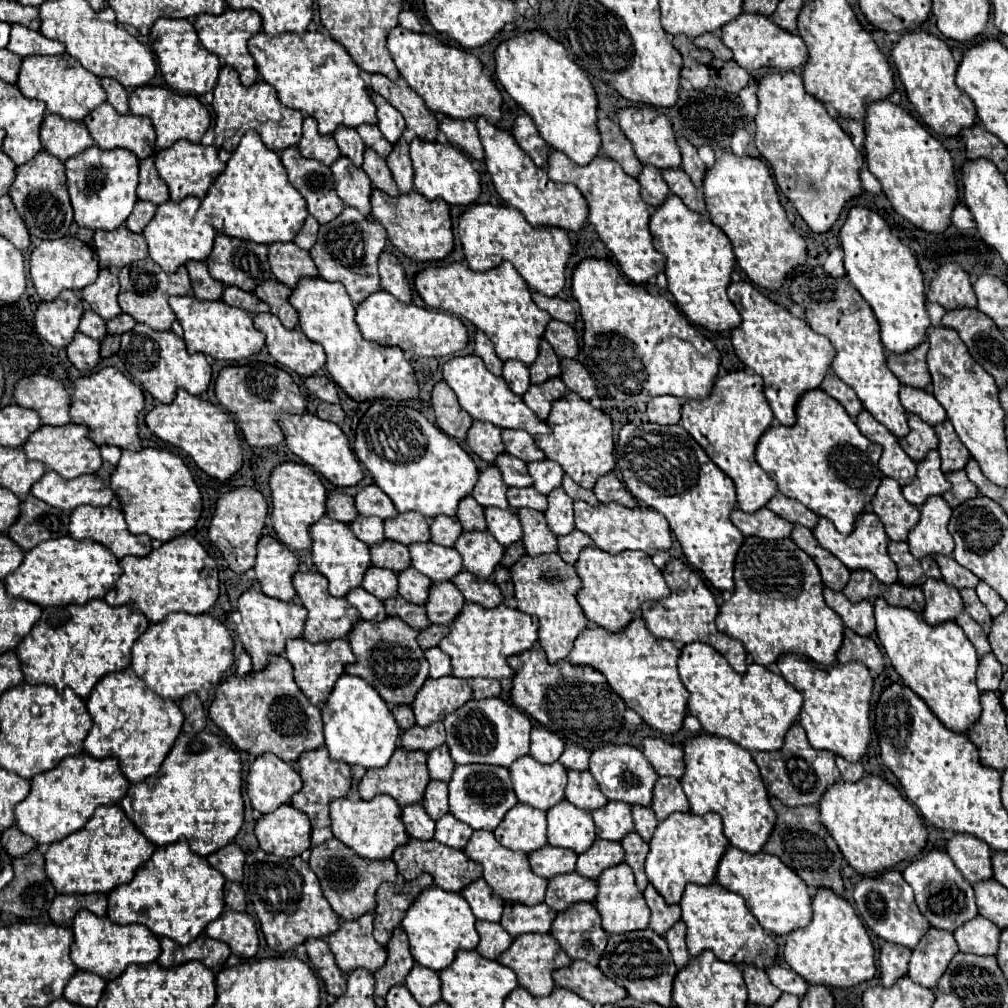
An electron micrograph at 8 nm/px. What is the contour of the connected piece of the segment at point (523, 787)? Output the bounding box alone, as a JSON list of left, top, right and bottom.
[510,756,566,810]

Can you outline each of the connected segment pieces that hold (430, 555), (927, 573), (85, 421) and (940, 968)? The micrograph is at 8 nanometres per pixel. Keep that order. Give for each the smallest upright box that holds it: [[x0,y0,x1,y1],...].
[[410,542,462,582],[888,542,942,586],[70,368,144,450],[908,928,958,990]]

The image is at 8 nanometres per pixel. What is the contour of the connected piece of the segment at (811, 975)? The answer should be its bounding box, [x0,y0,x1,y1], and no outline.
[784,890,876,988]

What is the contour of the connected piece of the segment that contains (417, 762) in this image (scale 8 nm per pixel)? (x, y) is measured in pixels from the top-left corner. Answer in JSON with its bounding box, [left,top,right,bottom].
[358,748,430,808]

